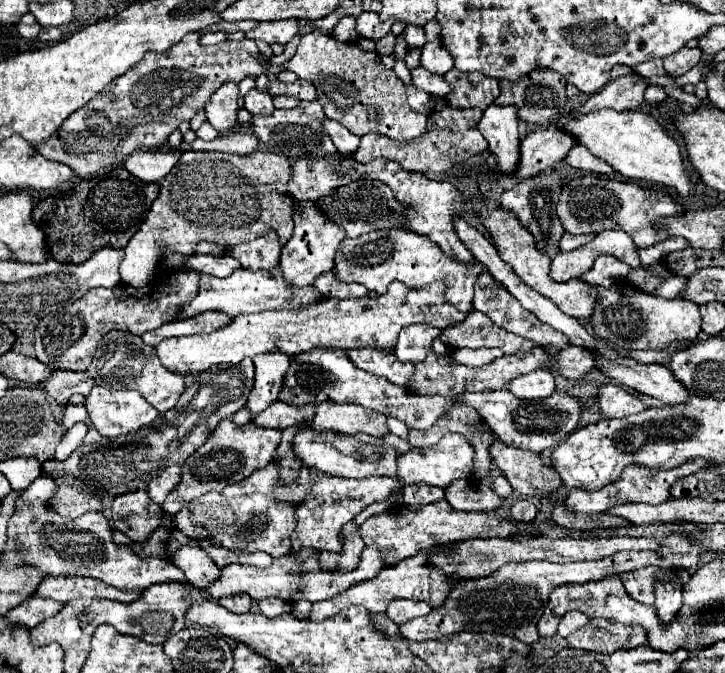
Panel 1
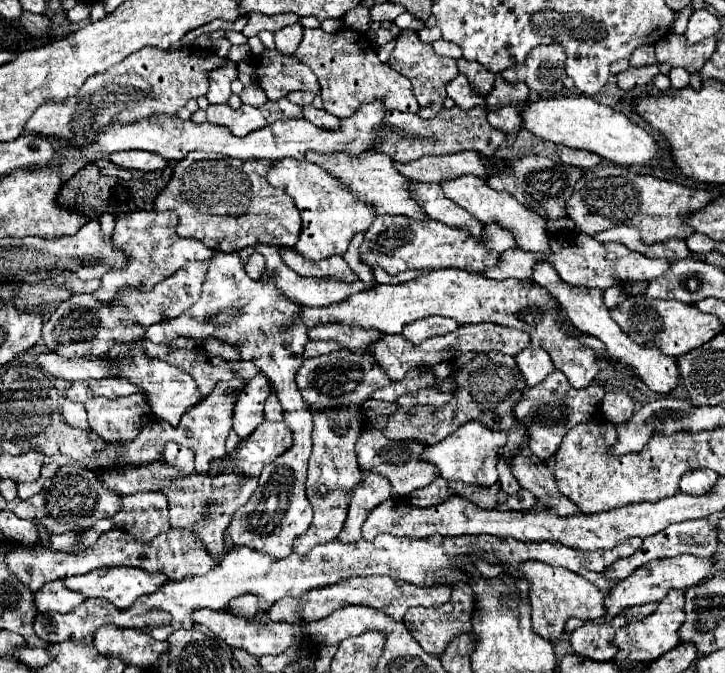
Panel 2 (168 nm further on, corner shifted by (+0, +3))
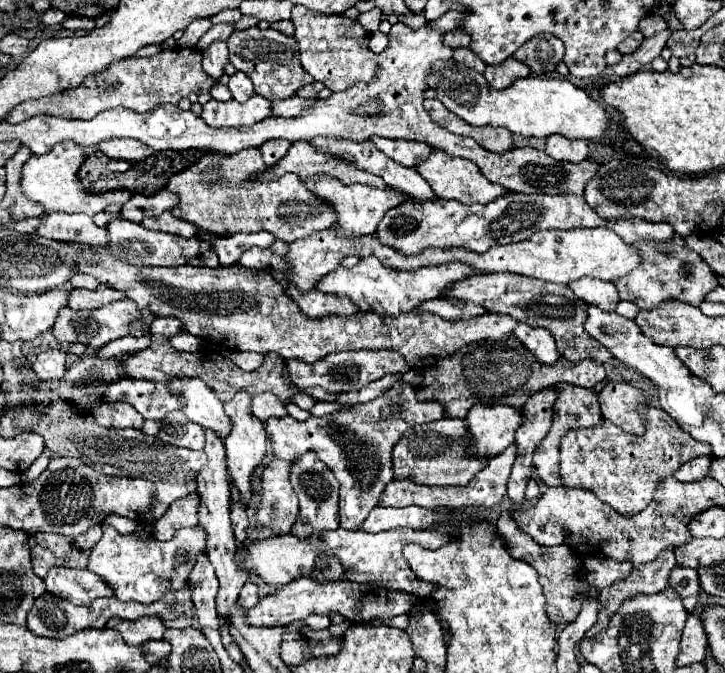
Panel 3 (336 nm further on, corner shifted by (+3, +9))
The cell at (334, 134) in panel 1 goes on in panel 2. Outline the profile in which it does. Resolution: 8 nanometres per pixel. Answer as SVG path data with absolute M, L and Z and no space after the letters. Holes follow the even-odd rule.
M313 105L303 107L305 119L309 119L313 125L319 125L321 129L339 129L339 119L325 109L315 109Z

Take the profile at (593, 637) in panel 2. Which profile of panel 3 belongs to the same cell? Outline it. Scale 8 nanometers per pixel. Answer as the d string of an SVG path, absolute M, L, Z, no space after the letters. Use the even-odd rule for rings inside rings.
M674 549L662 551L654 561L634 567L632 575L628 575L628 579L622 579L620 583L612 583L612 587L608 587L608 591L600 591L600 599L604 599L604 613L600 609L598 621L585 633L585 636L592 637L606 629L610 615L620 607L620 603L624 599L634 597L634 595L650 595L650 593L658 593L658 591L666 589L668 575L674 565L676 565Z

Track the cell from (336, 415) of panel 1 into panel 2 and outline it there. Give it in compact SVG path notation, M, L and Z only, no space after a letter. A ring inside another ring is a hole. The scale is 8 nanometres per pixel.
M335 407L331 411L313 411L312 452L309 457L309 469L307 469L307 497L313 507L313 521L311 527L295 539L293 551L303 555L311 551L319 543L335 541L345 517L347 517L347 501L351 499L351 489L359 485L361 481L361 469L359 469L355 444L365 427L365 413L353 411L349 407ZM333 425L345 425L345 433L337 433Z

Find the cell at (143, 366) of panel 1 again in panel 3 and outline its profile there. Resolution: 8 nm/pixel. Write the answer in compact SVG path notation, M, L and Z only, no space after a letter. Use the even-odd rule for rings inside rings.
M172 379L168 381L172 393L184 401L182 411L190 421L216 431L220 439L228 437L232 423L224 411L224 403L202 379Z

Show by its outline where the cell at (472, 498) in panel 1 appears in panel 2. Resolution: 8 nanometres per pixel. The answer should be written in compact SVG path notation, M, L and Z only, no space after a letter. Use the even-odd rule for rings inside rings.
M520 489L519 493L507 497L507 501L505 501L505 507L515 509L515 511L531 511L536 504L537 499L535 496L525 489Z

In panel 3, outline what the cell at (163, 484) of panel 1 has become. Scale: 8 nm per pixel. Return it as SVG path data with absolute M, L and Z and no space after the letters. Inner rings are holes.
M172 411L162 419L160 439L164 443L172 443L176 447L186 449L204 449L204 427L192 423L182 411Z

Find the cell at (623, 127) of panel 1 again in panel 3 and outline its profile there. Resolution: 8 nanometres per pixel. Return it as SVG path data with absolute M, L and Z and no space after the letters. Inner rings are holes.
M436 61L432 75L428 77L430 89L436 91L436 99L454 115L470 123L472 127L504 127L522 137L550 137L560 133L568 139L598 139L606 133L608 115L590 99L580 87L566 79L540 79L524 77L514 81L506 89L488 87L482 73L464 67L464 63Z

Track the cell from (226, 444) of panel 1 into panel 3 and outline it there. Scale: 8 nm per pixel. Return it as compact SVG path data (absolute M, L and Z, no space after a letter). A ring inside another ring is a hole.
M398 379L378 399L346 407L334 415L310 417L296 421L290 415L280 419L268 419L266 429L272 441L272 451L278 459L298 459L306 451L318 453L318 457L334 471L340 481L340 527L360 529L368 513L376 507L384 487L394 479L392 475L392 447L404 433L420 423L444 419L446 411L442 403L418 401L416 389L410 383Z

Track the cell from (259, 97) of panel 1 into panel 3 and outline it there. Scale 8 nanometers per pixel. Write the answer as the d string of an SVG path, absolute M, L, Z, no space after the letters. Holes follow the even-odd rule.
M236 71L236 73L230 77L228 87L230 87L232 97L234 97L238 103L244 103L244 101L248 101L248 99L254 95L254 85L252 85L252 81L250 81L244 73L240 73L240 71Z

